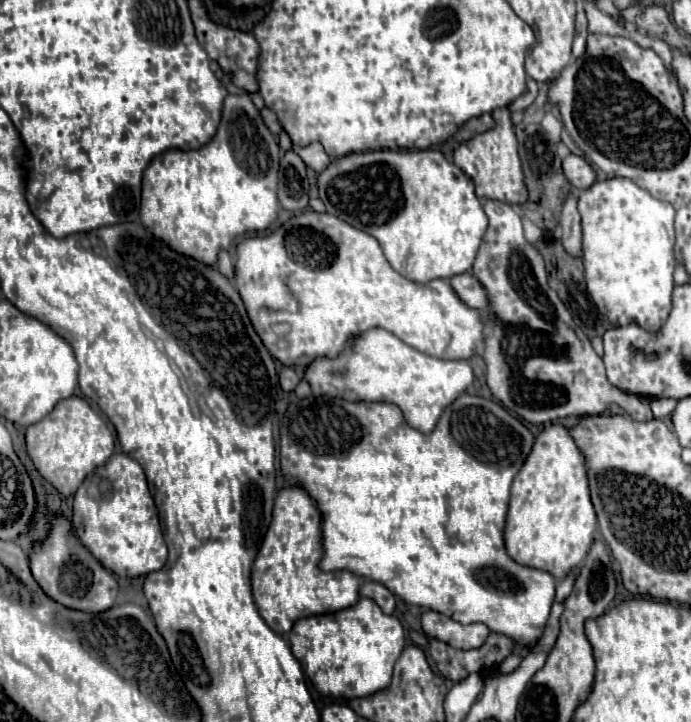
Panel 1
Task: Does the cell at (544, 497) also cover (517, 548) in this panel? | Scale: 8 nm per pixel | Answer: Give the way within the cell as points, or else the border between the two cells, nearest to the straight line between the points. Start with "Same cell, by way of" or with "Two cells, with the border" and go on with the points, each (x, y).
Same cell, by way of (527, 526)

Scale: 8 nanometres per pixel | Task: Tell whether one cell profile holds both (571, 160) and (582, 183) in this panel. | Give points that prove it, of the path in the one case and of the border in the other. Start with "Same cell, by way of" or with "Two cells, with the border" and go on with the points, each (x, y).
Same cell, by way of (577, 182)

